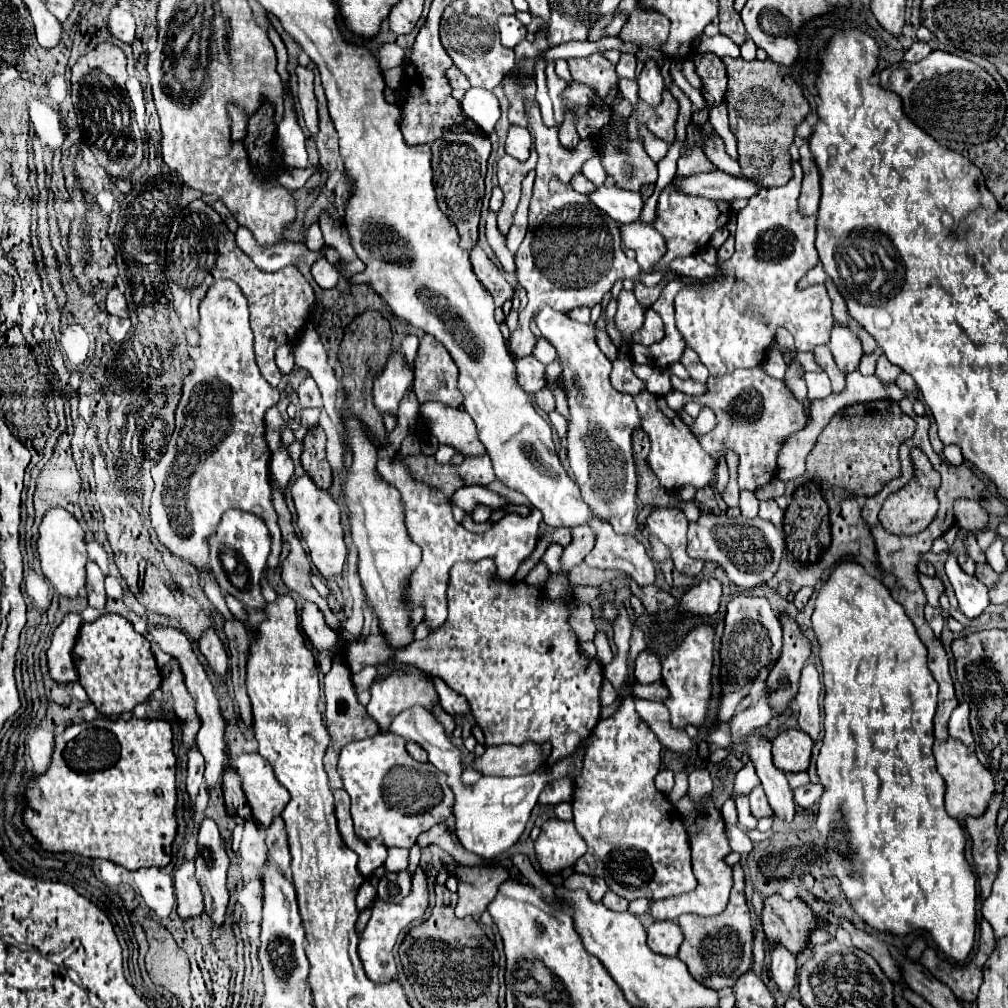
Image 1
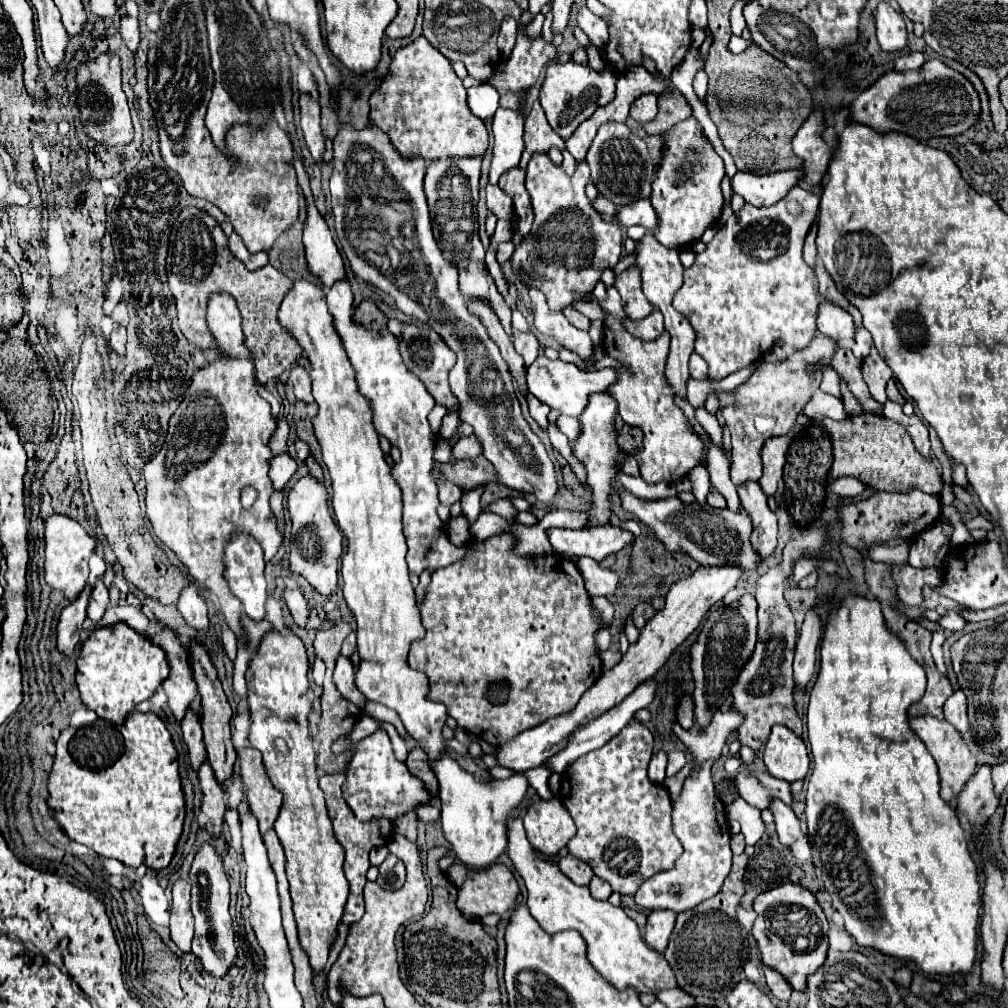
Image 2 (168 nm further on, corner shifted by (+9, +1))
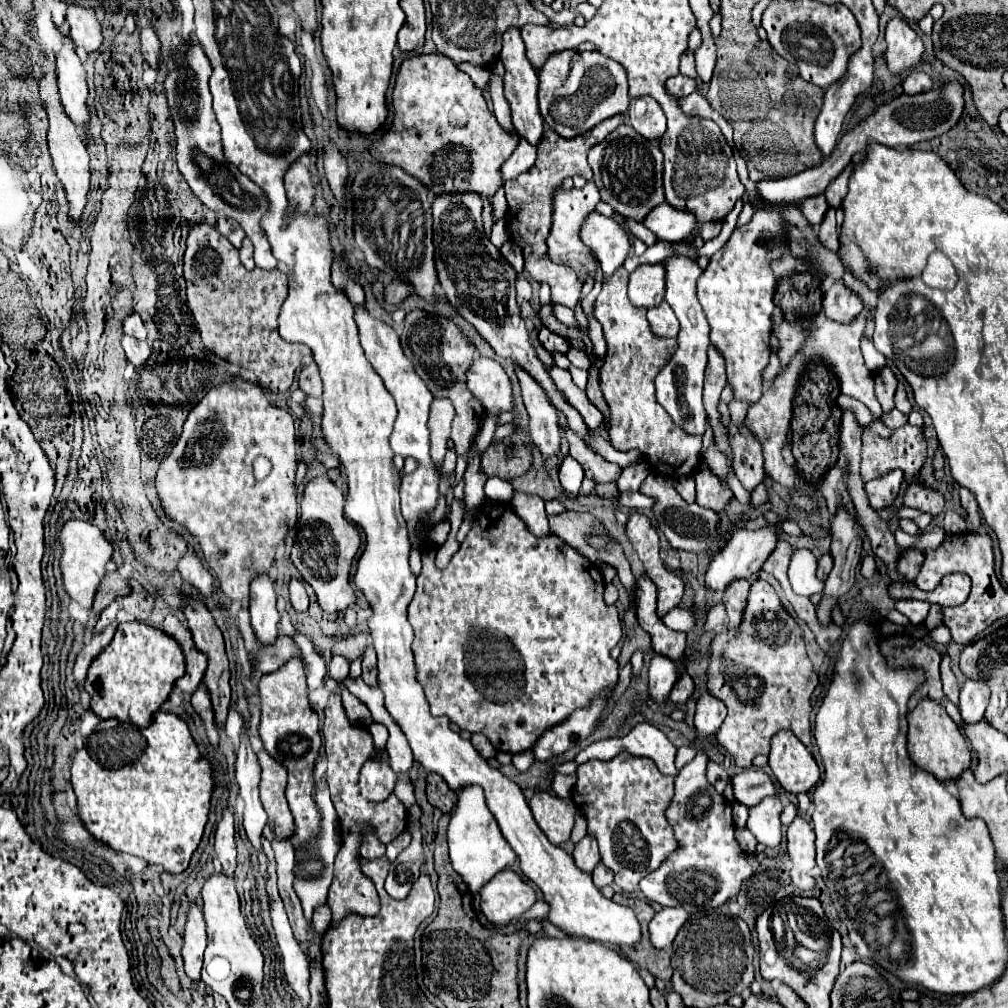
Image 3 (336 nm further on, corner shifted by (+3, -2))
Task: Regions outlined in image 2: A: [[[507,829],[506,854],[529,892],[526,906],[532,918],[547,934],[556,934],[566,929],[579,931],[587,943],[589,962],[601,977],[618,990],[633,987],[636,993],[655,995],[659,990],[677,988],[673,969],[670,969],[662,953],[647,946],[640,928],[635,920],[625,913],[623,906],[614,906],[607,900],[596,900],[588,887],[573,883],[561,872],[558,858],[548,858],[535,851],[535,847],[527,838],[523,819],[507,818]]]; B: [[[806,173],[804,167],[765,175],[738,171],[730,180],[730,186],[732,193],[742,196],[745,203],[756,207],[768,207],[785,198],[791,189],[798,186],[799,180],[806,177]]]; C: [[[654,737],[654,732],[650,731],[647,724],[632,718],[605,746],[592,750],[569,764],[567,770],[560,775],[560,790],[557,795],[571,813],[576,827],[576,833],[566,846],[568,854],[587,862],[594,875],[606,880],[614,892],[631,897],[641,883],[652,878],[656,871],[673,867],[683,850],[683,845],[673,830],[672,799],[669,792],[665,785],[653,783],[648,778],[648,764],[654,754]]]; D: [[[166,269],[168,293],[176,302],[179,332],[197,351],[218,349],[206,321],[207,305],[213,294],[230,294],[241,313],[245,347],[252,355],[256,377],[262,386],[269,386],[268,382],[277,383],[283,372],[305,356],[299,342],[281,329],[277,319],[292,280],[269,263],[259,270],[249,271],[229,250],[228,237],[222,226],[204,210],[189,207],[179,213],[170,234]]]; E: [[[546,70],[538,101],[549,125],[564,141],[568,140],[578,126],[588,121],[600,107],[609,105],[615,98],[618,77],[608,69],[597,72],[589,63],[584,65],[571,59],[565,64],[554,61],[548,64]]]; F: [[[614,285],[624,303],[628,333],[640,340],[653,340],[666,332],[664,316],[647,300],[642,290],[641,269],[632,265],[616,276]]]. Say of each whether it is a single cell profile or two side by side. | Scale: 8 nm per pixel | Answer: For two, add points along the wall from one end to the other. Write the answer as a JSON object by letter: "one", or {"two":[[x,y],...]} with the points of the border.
{"A":"one","B":"one","C":"one","D":"one","E":"one","F":{"two":[[654,308],[640,319],[627,318]]}}

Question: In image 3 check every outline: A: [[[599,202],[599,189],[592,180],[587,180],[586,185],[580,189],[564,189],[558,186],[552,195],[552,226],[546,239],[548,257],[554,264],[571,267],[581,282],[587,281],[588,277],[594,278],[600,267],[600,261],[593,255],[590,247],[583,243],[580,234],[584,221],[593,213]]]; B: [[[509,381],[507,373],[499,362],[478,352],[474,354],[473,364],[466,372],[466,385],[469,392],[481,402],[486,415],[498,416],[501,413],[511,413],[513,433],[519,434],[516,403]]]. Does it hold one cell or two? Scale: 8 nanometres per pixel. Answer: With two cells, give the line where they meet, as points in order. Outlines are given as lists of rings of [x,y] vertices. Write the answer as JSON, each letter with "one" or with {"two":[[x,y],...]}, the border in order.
{"A":"one","B":"one"}

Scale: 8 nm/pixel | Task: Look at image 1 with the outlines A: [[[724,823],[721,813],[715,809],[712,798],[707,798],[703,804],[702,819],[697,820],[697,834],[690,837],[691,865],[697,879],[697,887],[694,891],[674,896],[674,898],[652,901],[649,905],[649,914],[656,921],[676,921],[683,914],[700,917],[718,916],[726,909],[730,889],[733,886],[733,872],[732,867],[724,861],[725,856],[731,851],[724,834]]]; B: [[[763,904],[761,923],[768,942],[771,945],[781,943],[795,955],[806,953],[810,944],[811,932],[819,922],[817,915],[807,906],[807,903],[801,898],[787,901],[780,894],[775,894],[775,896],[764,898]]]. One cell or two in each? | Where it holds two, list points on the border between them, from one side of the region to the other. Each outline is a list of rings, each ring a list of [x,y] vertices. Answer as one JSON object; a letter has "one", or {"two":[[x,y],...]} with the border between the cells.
{"A":"one","B":"one"}

